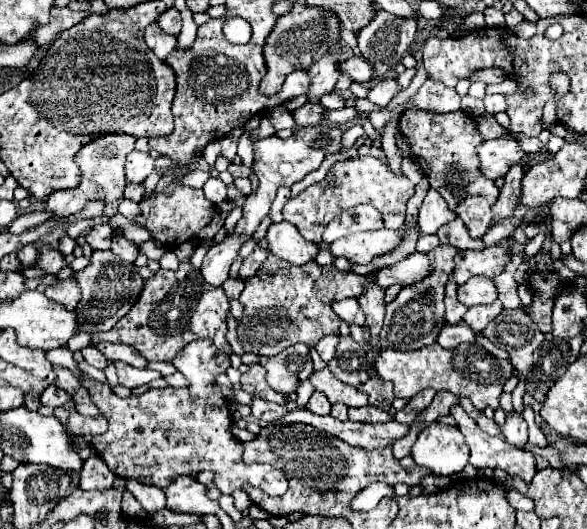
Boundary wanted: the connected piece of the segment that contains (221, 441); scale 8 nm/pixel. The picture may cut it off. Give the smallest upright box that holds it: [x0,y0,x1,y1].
[83,340,287,496]

